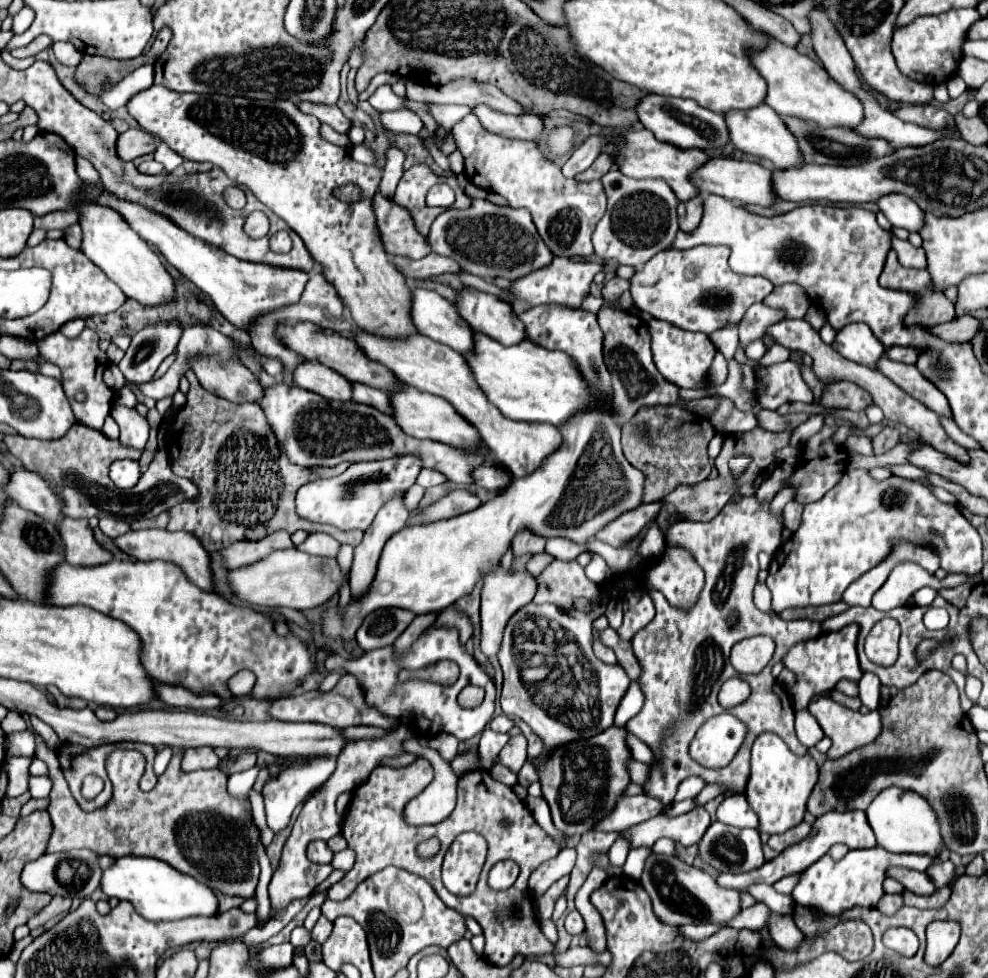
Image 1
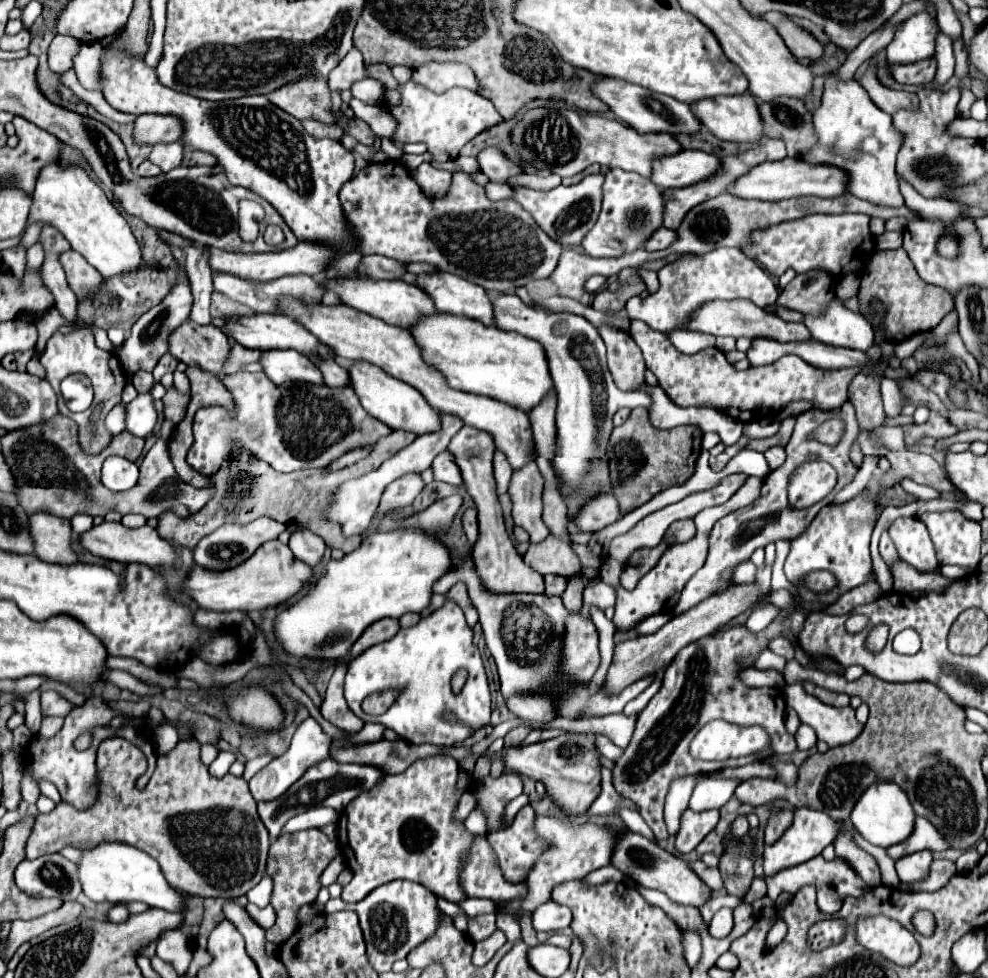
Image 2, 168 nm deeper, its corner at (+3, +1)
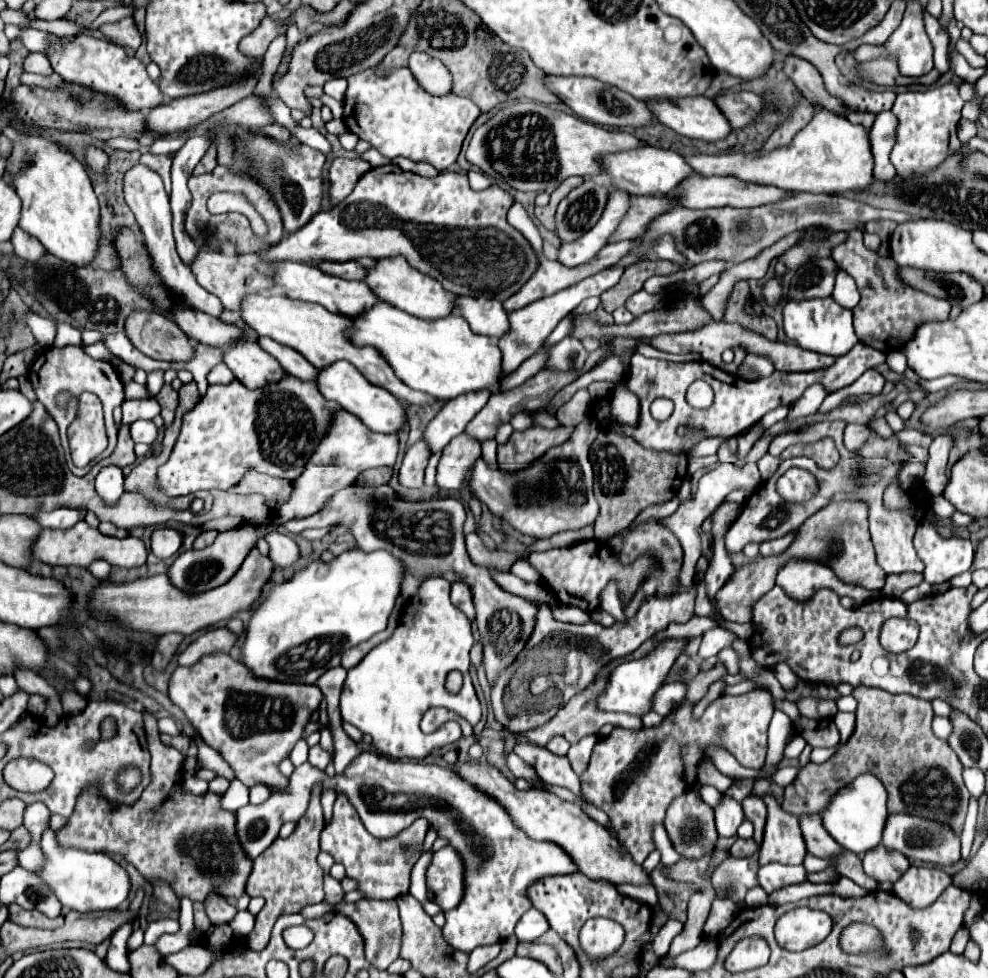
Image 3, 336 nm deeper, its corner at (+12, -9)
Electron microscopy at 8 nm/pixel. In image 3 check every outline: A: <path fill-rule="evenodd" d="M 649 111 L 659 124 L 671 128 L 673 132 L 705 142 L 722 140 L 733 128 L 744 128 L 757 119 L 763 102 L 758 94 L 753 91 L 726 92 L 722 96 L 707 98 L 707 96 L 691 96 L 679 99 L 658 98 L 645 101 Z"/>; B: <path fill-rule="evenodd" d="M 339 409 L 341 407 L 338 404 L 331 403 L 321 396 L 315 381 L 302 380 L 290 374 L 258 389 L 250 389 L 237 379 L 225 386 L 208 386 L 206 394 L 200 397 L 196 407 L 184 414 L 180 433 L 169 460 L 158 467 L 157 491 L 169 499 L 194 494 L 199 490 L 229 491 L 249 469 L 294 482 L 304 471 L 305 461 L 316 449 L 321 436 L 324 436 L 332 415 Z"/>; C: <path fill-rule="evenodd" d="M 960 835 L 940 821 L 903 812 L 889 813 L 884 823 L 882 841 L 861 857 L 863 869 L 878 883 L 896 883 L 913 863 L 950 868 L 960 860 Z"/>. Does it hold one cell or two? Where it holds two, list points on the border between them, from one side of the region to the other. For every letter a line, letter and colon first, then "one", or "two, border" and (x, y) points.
A: two, border (713, 99), (716, 107), (732, 128)
B: one
C: two, border (881, 844), (888, 848), (897, 849), (912, 863)

